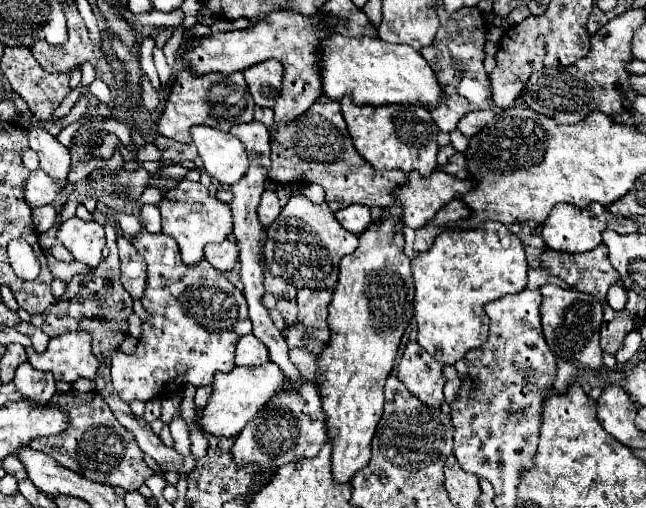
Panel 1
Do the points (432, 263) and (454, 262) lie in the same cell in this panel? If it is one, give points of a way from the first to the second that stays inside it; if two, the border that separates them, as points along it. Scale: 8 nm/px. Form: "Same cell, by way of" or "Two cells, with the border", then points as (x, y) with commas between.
Same cell, by way of (443, 261)

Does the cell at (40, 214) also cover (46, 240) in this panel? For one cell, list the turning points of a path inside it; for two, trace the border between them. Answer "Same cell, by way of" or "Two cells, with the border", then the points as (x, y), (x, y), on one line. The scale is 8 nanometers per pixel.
Two cells, with the border (39, 234), (43, 234), (44, 232), (48, 231), (52, 227), (52, 224), (54, 224), (54, 222), (56, 221)

